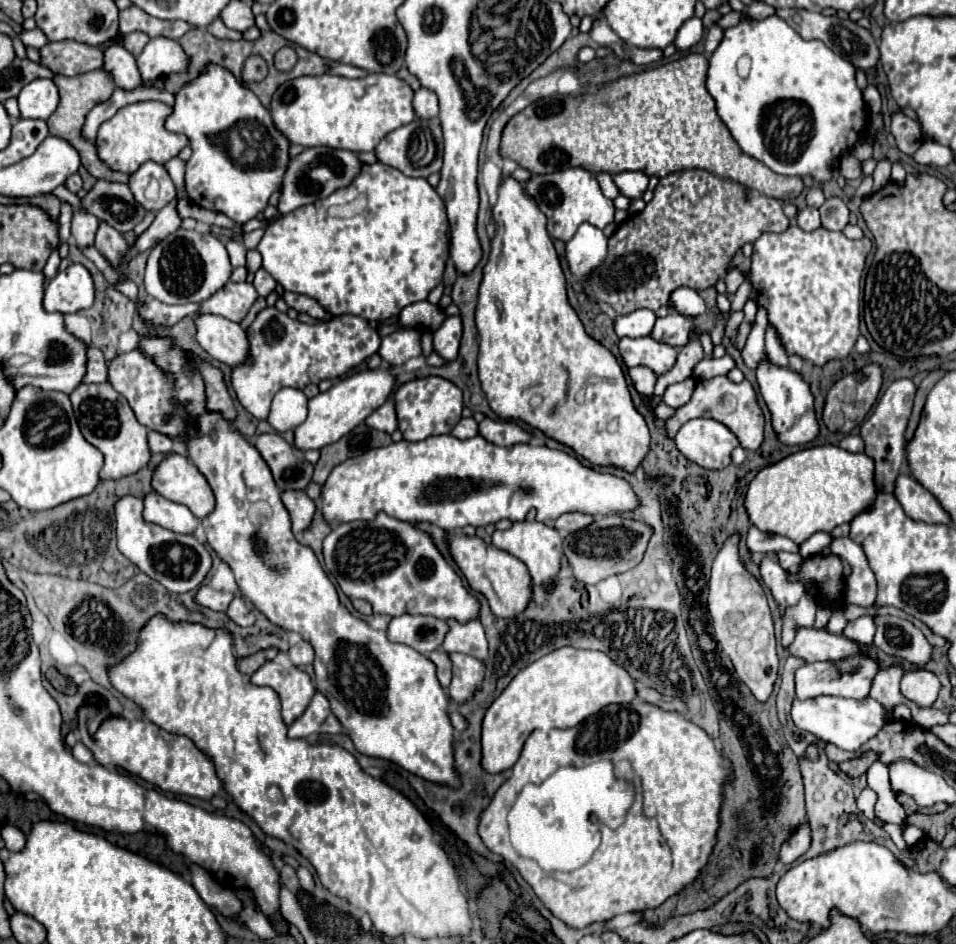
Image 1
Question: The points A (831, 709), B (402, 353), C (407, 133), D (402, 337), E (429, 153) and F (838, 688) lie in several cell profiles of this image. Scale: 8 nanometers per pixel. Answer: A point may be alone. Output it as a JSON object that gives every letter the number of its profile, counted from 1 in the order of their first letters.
{"A":1,"B":2,"C":3,"D":2,"E":3,"F":4}

